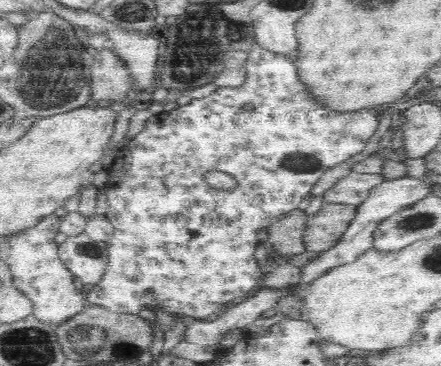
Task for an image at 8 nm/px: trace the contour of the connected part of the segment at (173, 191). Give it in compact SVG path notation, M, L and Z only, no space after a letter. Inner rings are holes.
M251 42L248 46L247 63L243 66L245 69L245 83L240 87L221 87L204 99L195 99L191 103L180 103L177 109L152 115L151 119L146 121L145 131L141 131L131 143L117 153L119 157L111 171L109 171L109 181L103 187L107 189L107 201L109 201L109 213L115 211L115 217L111 219L114 227L114 235L106 244L108 254L108 262L105 273L99 283L96 283L90 293L86 295L86 301L89 304L100 305L109 311L119 314L137 314L141 309L149 308L155 312L165 311L177 316L183 314L198 320L204 320L211 313L219 311L222 306L231 304L237 297L243 297L245 293L249 293L251 289L258 289L261 284L261 278L267 269L262 269L257 260L255 260L255 247L257 247L257 234L261 229L267 229L269 225L273 225L275 221L279 221L283 215L287 215L290 211L297 208L299 203L306 197L310 196L309 191L313 189L313 185L321 179L321 175L335 167L337 163L347 161L349 157L361 153L367 145L367 141L373 137L373 133L377 131L379 119L377 119L377 111L357 111L357 113L333 113L327 111L323 107L319 107L315 101L309 99L307 89L297 81L297 73L295 73L295 65L289 61L289 58L283 57L279 53L273 53L263 49L259 44ZM245 105L252 105L251 111L245 110ZM207 171L223 171L229 173L237 179L237 187L231 191L217 191L213 187L209 187L203 181L203 175Z

